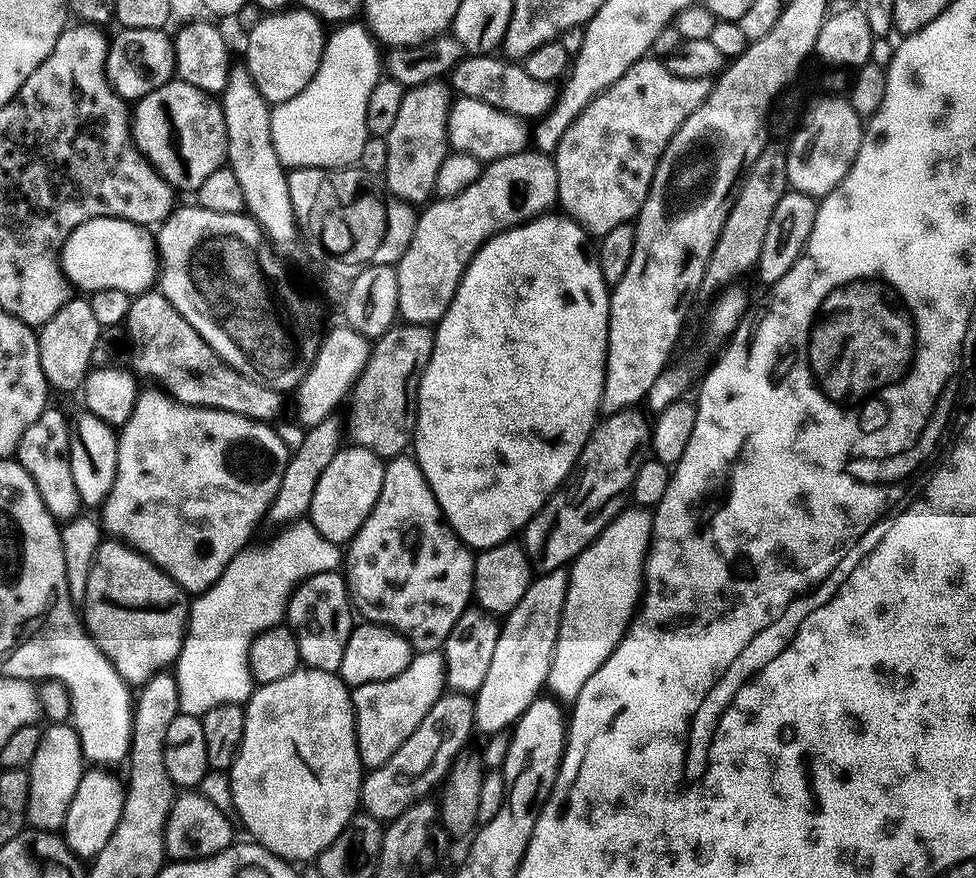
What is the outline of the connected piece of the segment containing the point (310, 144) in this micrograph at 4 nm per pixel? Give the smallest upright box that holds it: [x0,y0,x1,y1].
[272,22,382,170]

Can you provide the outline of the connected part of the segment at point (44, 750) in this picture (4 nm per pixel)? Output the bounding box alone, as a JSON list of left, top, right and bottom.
[24,723,86,832]

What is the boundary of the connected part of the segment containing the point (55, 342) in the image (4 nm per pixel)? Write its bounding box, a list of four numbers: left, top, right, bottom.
[38,299,102,389]

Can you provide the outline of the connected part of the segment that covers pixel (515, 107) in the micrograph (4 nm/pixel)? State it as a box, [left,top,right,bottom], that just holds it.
[450,54,558,118]

